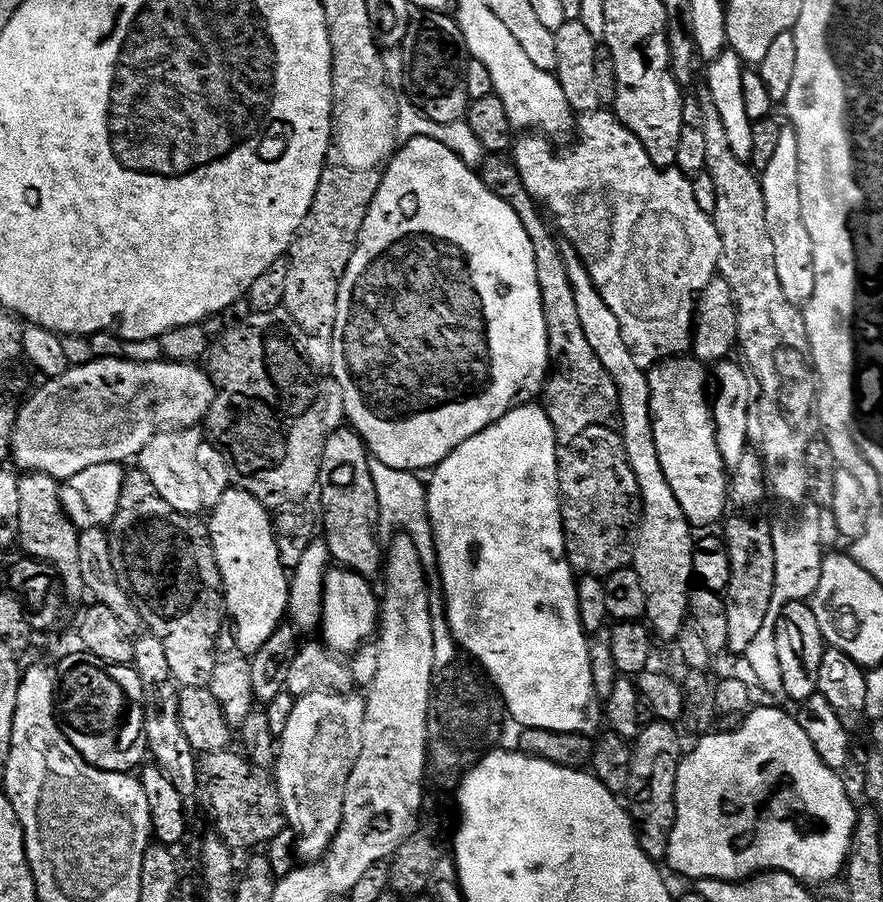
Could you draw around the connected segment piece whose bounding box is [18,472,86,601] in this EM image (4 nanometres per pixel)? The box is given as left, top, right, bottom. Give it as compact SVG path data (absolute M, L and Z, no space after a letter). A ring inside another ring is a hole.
M24 472L18 479L18 530L19 547L25 548L27 555L33 560L47 562L56 569L56 574L64 586L65 597L69 601L85 595L82 582L82 562L78 562L78 542L81 529L73 524L66 514L60 497L61 481L50 474L41 472Z

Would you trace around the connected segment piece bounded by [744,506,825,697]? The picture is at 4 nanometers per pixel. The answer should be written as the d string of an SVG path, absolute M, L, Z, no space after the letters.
M809 507L808 515L804 518L804 524L796 528L775 525L772 528L772 541L775 554L775 586L774 595L767 610L766 621L761 630L750 644L750 649L745 653L747 661L759 686L768 694L780 696L784 693L782 686L782 666L779 665L778 648L776 640L776 624L781 610L791 601L807 601L818 588L819 579L822 578L822 566L824 565L824 549L818 533L818 514L821 509Z

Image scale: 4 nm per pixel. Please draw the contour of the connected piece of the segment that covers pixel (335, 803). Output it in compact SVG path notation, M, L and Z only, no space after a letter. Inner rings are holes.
M315 692L295 701L286 732L278 740L274 769L287 827L296 835L296 851L304 862L320 862L338 834L344 817L346 790L354 762L362 754L363 695Z

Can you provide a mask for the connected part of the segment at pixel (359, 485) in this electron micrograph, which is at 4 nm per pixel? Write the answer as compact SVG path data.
M343 427L337 432L327 433L322 450L318 485L318 497L320 496L320 504L324 507L322 536L327 540L332 559L339 567L365 578L379 577L386 552L382 544L380 548L380 540L376 537L380 511L378 494L374 494L374 478L368 465L370 453L359 434L352 431L351 427Z

